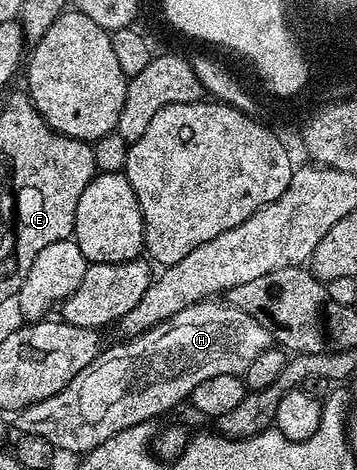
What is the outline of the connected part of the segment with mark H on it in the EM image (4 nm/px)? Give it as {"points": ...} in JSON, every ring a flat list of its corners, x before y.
{"points":[[211,298,200,304,193,304,180,314,168,318,164,323,157,324,152,330,133,337,129,342,118,342,111,348,103,347,95,360,90,363,60,394,47,400,28,405,17,413,19,429,22,432,40,434,40,438,48,438,55,449,66,452,85,454,91,452,100,442,112,438,120,430,131,428,137,424,150,422,153,416,162,416,170,412,181,400,185,401,200,382,208,378,216,378,216,374,245,373,246,367,254,361,266,348,271,347,272,333,252,314,232,306,229,302,217,304]]}

